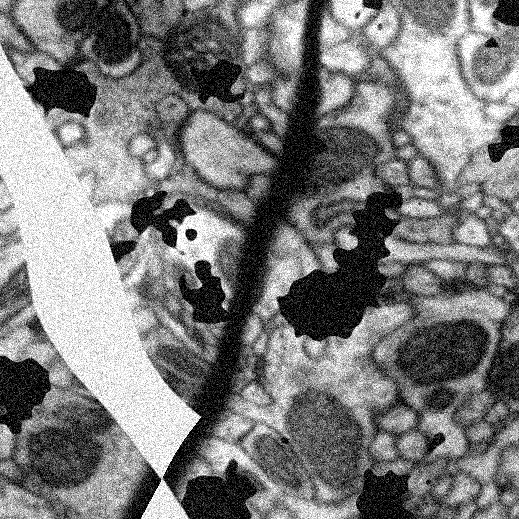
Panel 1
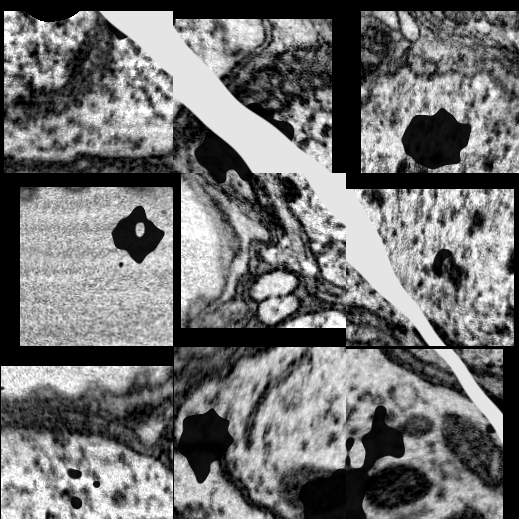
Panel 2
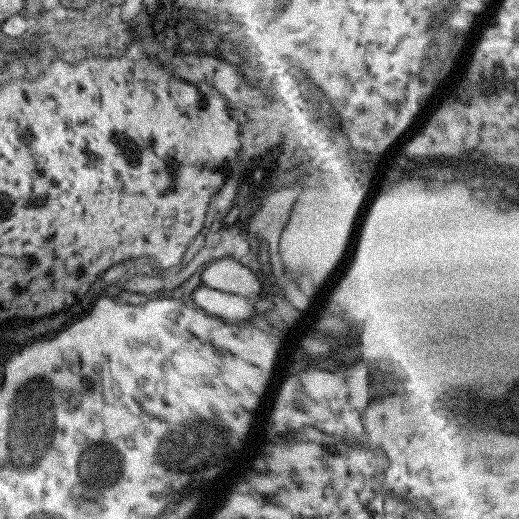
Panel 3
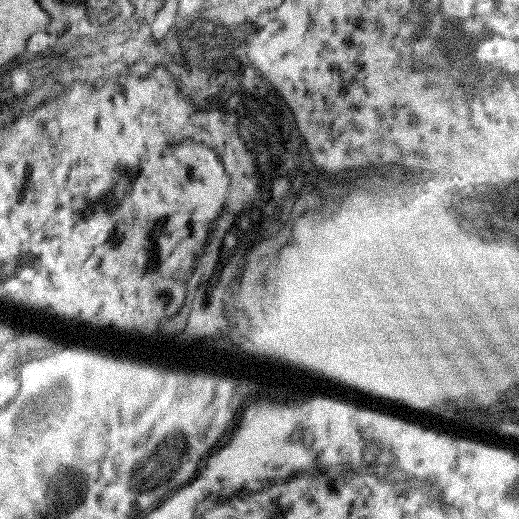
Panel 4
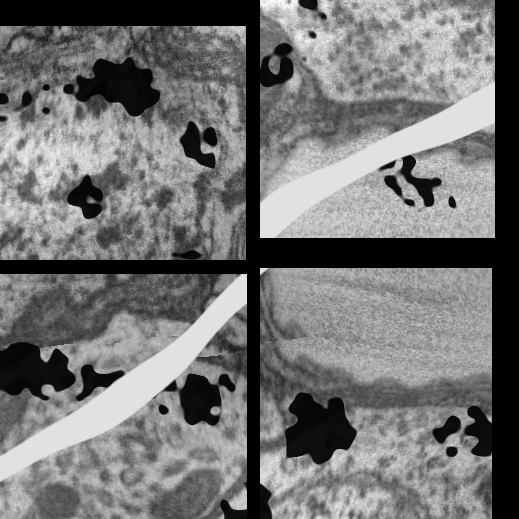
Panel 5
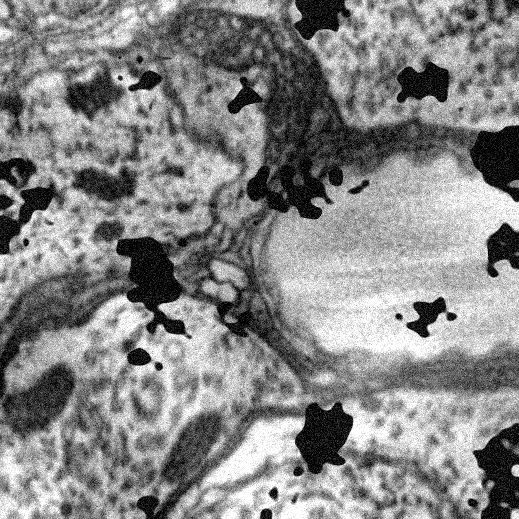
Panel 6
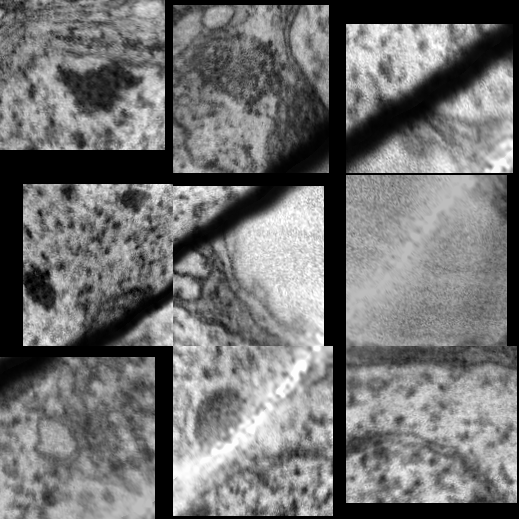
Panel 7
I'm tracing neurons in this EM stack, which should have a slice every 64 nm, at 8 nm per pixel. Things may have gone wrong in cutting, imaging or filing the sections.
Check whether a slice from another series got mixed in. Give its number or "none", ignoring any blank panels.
1

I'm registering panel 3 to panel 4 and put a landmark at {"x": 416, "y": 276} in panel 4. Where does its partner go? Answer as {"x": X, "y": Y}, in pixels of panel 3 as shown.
{"x": 437, "y": 248}

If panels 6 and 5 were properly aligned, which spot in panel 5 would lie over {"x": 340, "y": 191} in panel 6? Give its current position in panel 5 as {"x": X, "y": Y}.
{"x": 327, "y": 155}

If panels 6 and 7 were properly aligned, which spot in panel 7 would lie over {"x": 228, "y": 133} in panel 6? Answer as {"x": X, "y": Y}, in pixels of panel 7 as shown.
{"x": 230, "y": 153}

